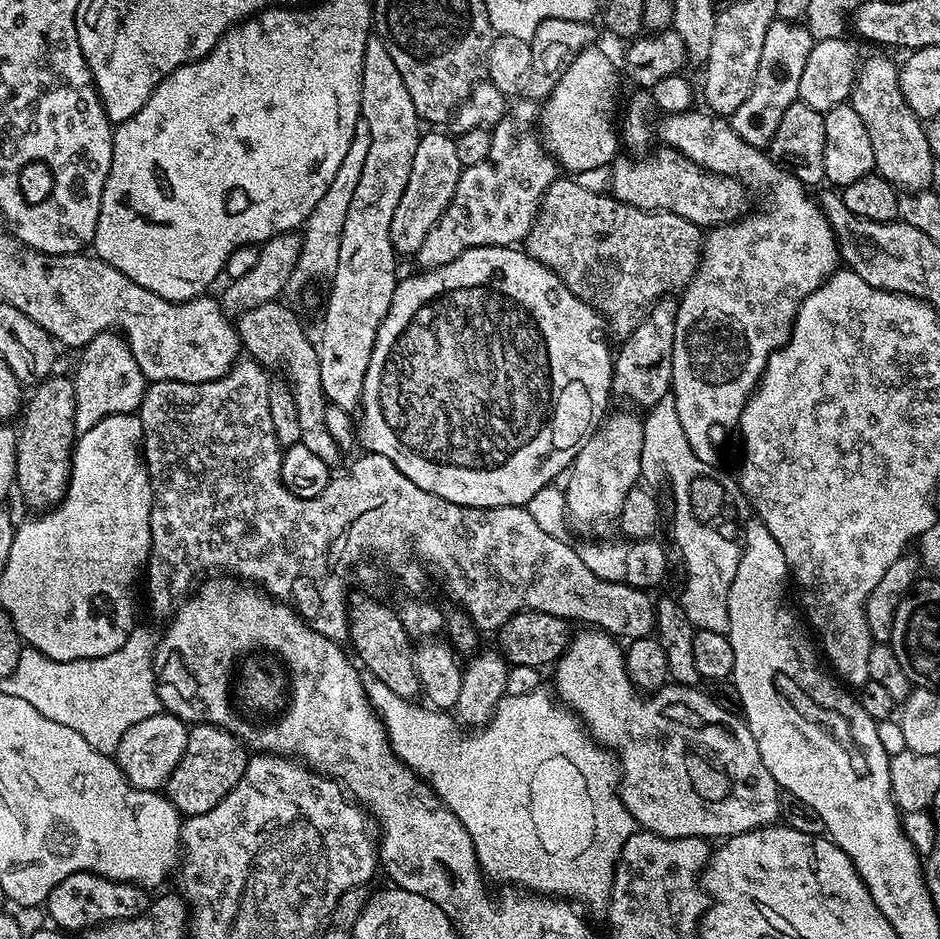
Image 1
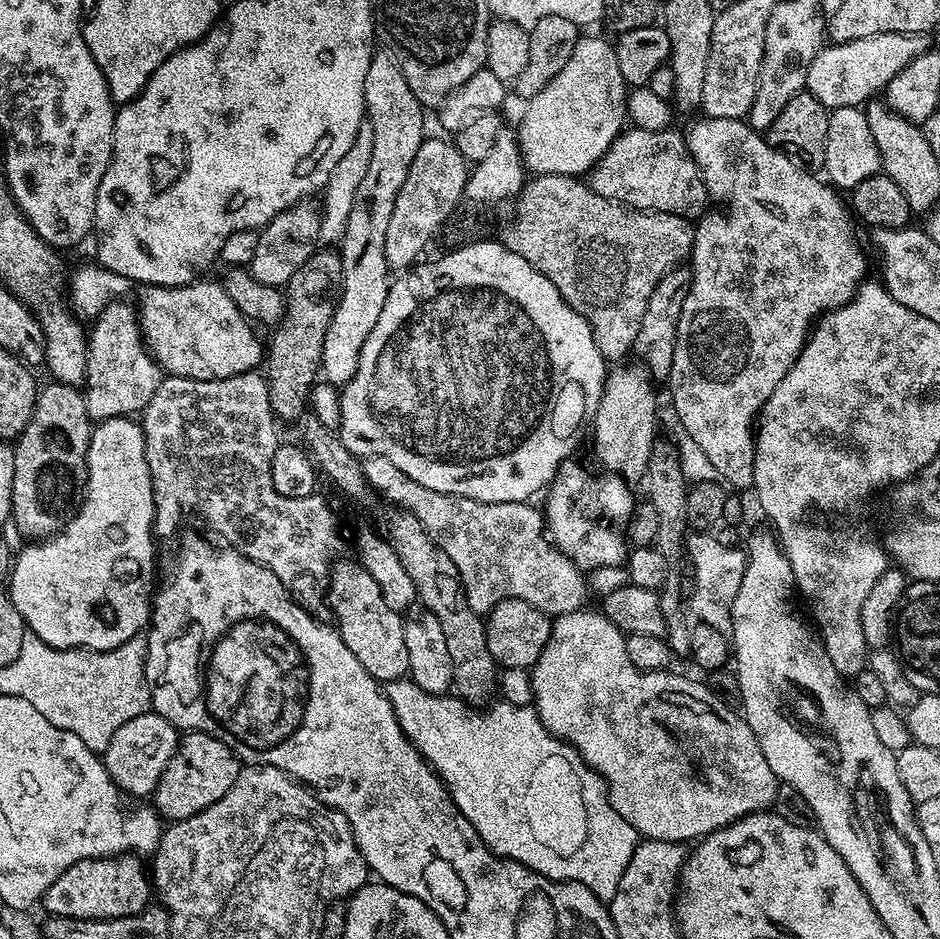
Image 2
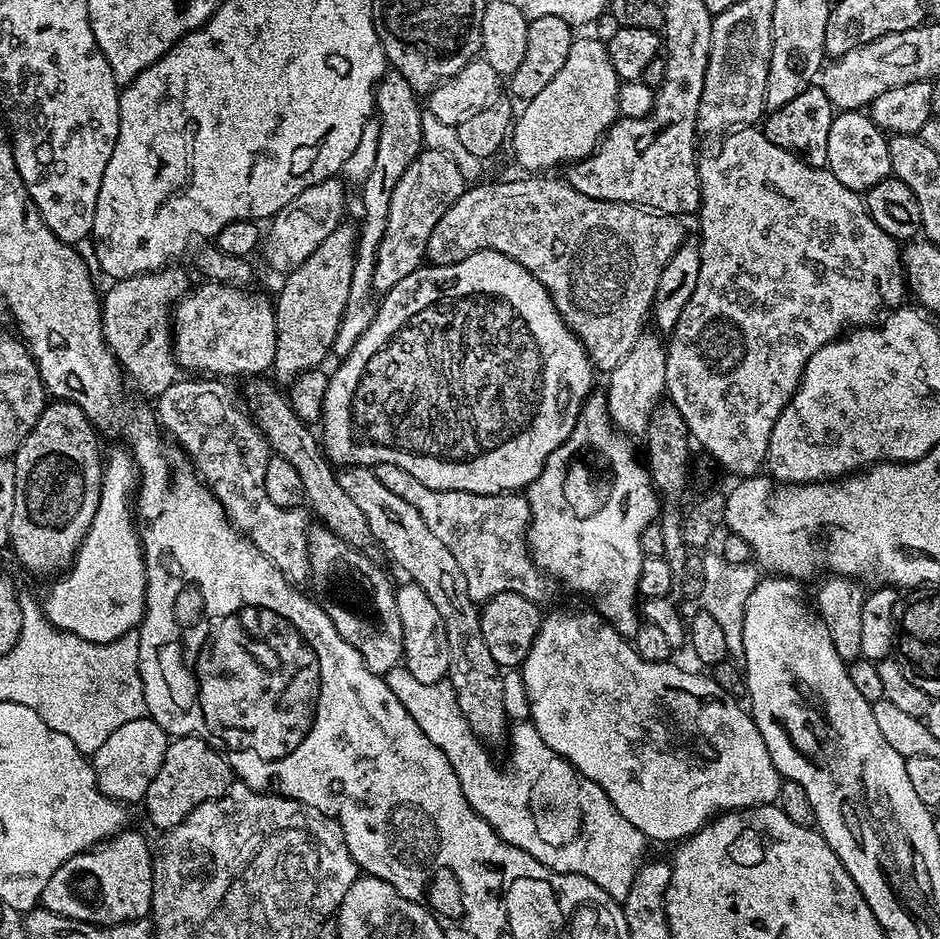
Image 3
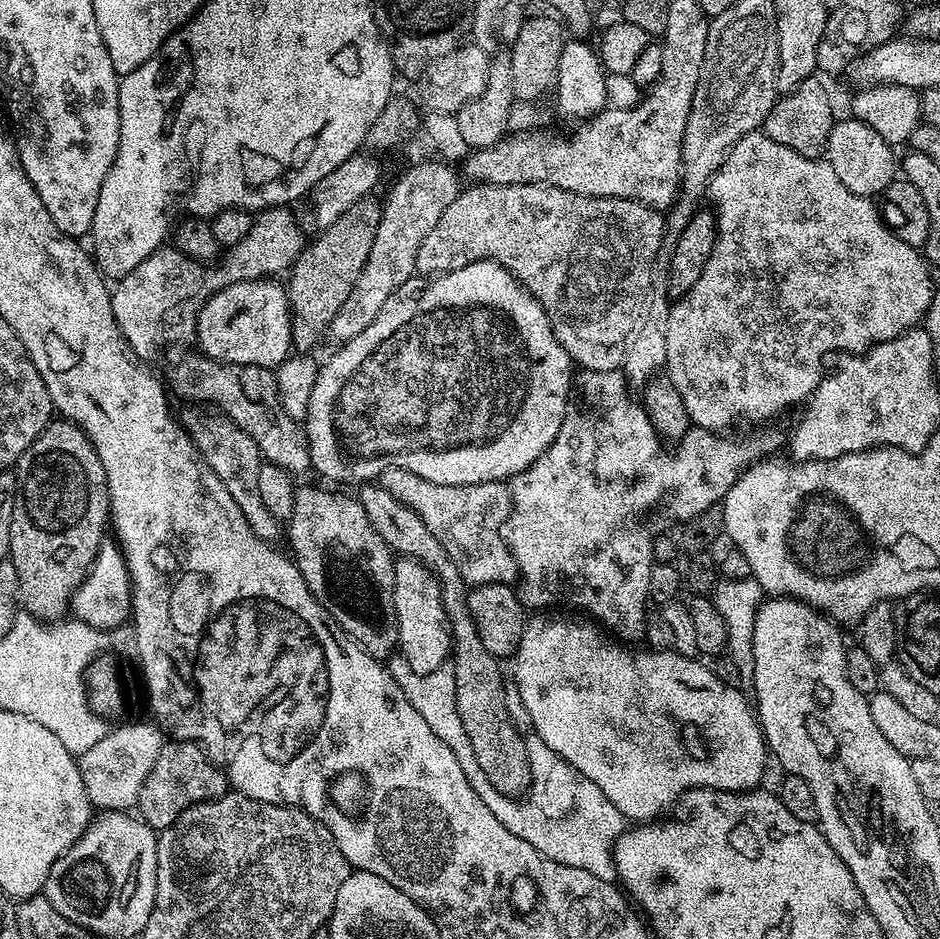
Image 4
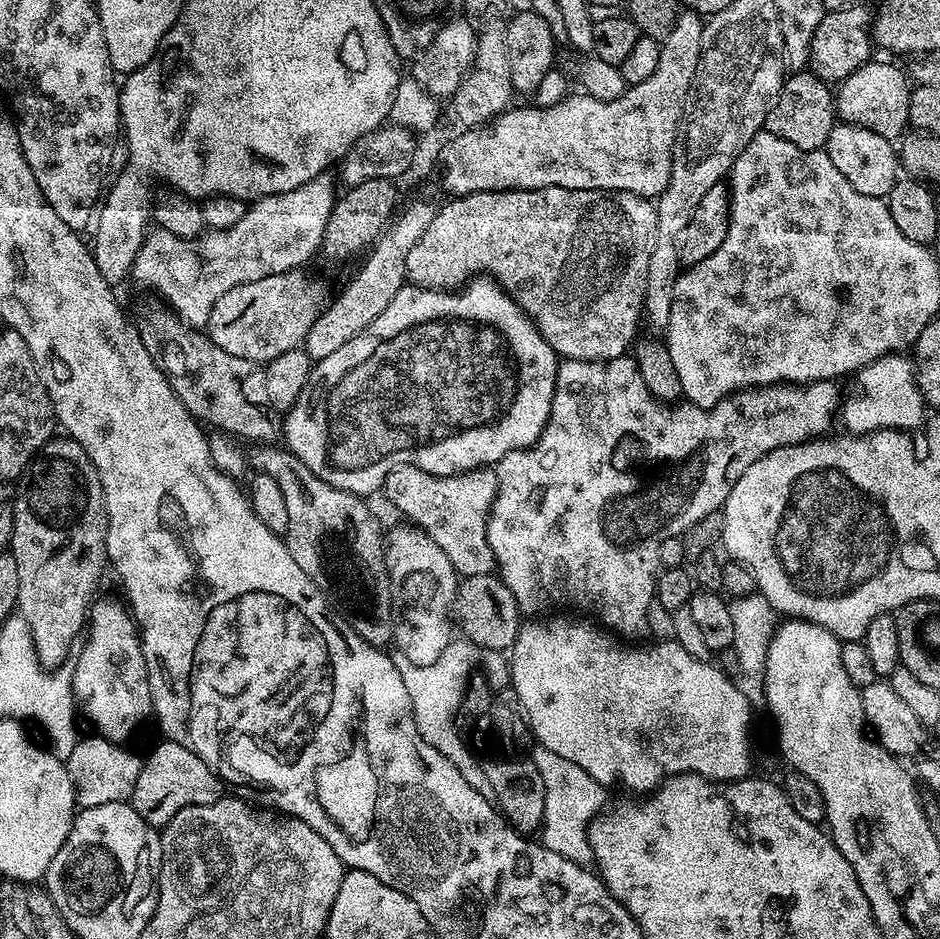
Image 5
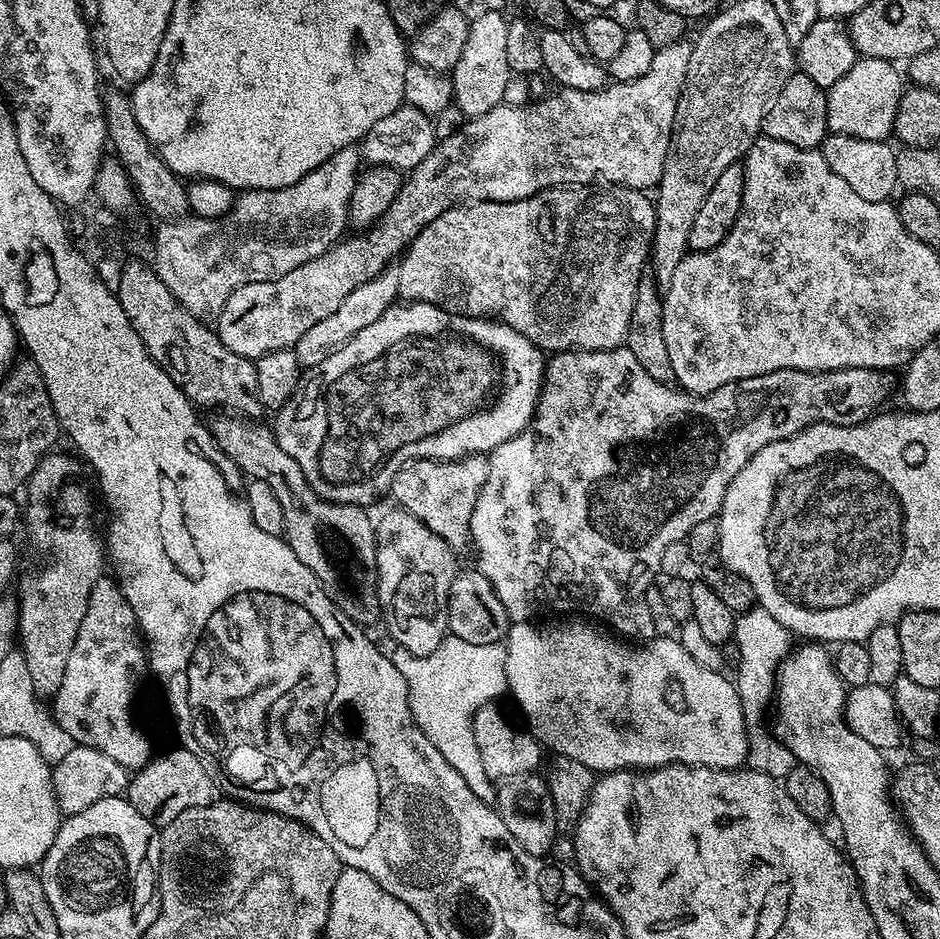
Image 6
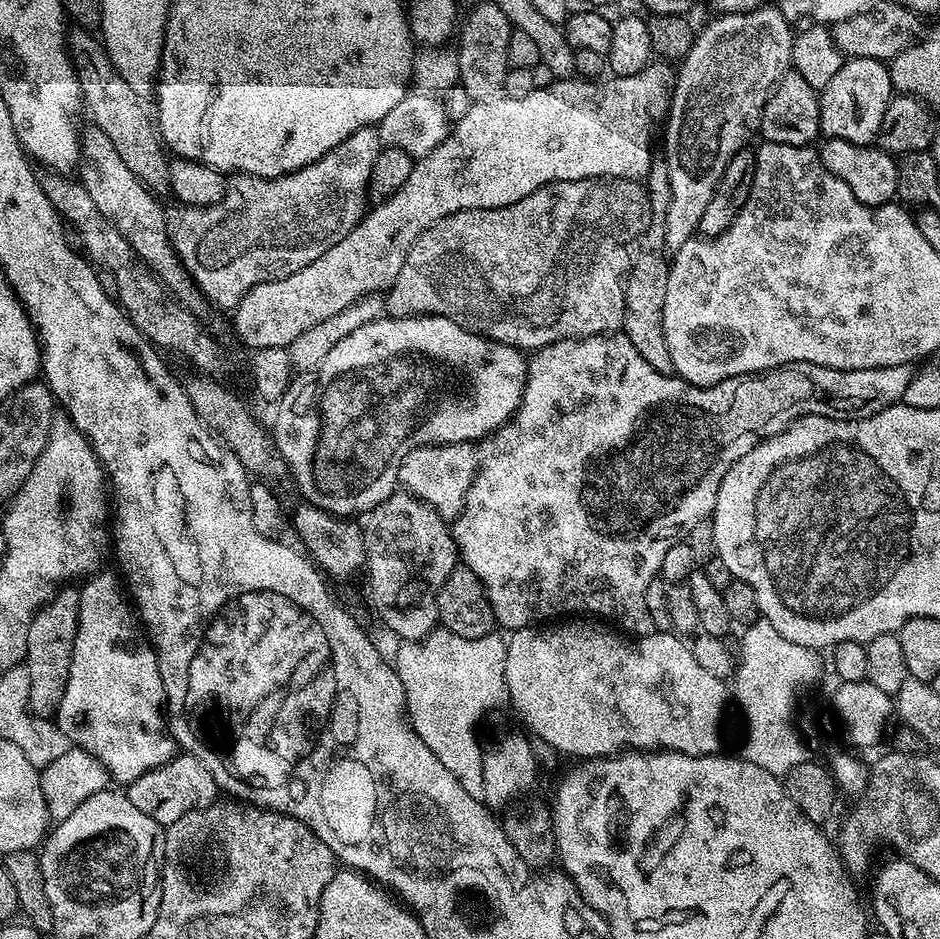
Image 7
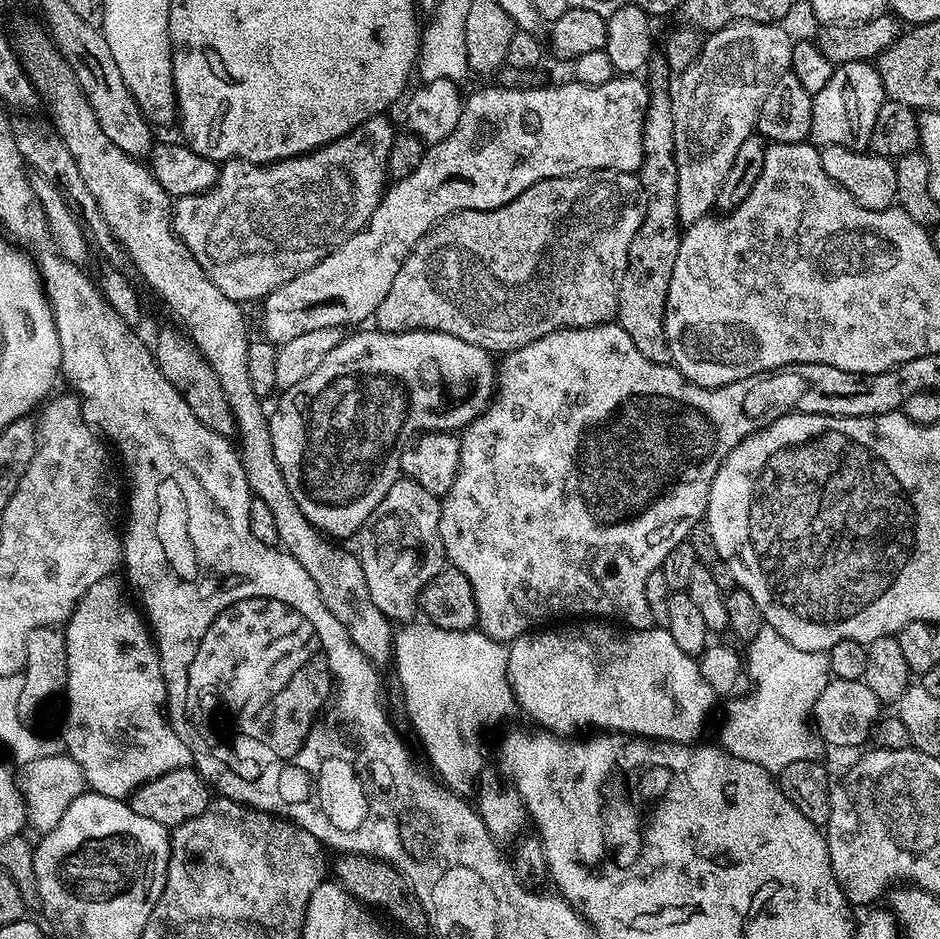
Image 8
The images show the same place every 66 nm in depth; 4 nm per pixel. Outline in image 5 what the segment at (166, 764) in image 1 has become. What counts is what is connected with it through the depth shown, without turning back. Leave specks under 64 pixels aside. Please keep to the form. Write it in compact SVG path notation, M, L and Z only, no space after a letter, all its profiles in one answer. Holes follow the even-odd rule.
M91 734L77 741L75 747L66 756L66 767L72 785L76 788L76 802L81 809L92 806L100 806L102 803L127 801L134 790L134 782L138 782L138 774L142 763L141 757L136 757L134 753L127 752L123 743L107 740L99 734Z

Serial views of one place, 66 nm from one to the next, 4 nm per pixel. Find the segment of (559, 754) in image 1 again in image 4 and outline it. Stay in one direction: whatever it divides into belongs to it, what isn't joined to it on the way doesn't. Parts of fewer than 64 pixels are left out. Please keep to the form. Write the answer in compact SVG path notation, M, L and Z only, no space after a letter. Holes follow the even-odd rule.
M399 654L389 656L386 667L394 682L398 682L402 694L406 694L410 706L414 706L414 710L426 718L426 726L430 726L430 730L434 730L434 734L442 738L450 750L454 750L454 758L460 756L458 760L464 760L463 768L468 768L466 776L472 776L472 780L476 780L476 788L484 792L482 802L490 806L490 814L494 814L494 818L498 818L498 822L502 822L510 834L518 834L518 838L530 842L534 850L554 862L590 870L590 874L603 880L617 879L612 845L625 832L626 821L618 806L614 806L614 802L610 802L610 798L606 798L606 794L602 794L602 790L598 790L590 778L570 767L562 757L554 754L554 750L550 750L550 746L546 746L546 742L542 742L542 738L532 734L524 742L532 785L523 798L497 796L486 774L476 772L476 764L472 764L474 750L470 750L466 730L462 730L462 718L458 718L451 667L439 668L425 676L414 674L414 670L410 670L410 662Z

